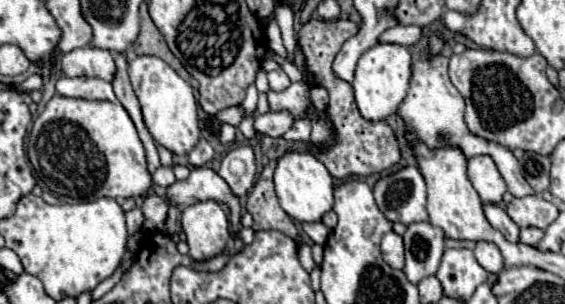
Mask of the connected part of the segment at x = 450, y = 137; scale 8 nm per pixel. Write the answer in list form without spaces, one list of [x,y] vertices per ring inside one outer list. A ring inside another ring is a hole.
[[[424,55],[414,63],[408,95],[404,97],[404,101],[398,107],[400,117],[404,119],[406,131],[412,131],[418,137],[418,141],[424,143],[428,149],[440,149],[440,147],[462,149],[466,159],[472,159],[478,155],[490,155],[494,159],[500,175],[504,177],[508,191],[514,197],[534,195],[534,191],[530,189],[526,179],[520,175],[518,161],[510,149],[470,133],[470,129],[464,121],[464,107],[466,107],[464,97],[458,93],[458,89],[454,89],[452,81],[448,77],[448,63],[450,63],[450,59],[444,55]]]

